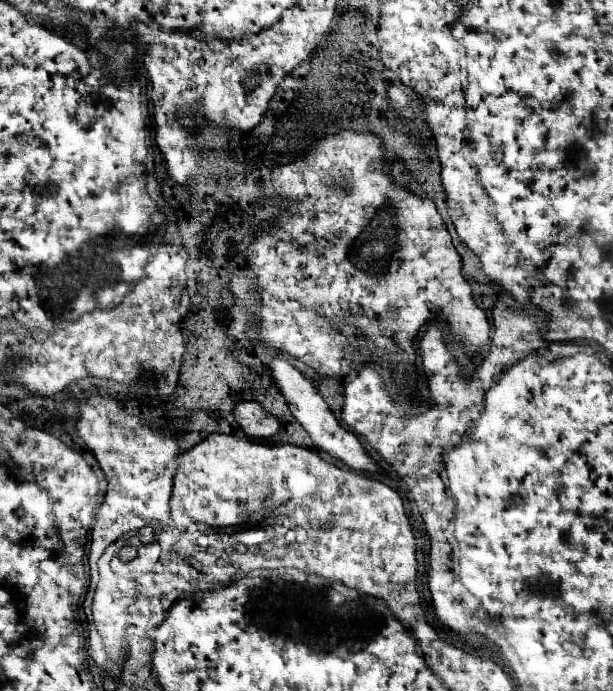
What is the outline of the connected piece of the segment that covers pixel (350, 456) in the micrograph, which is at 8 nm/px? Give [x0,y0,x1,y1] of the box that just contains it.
[270,357,378,473]

